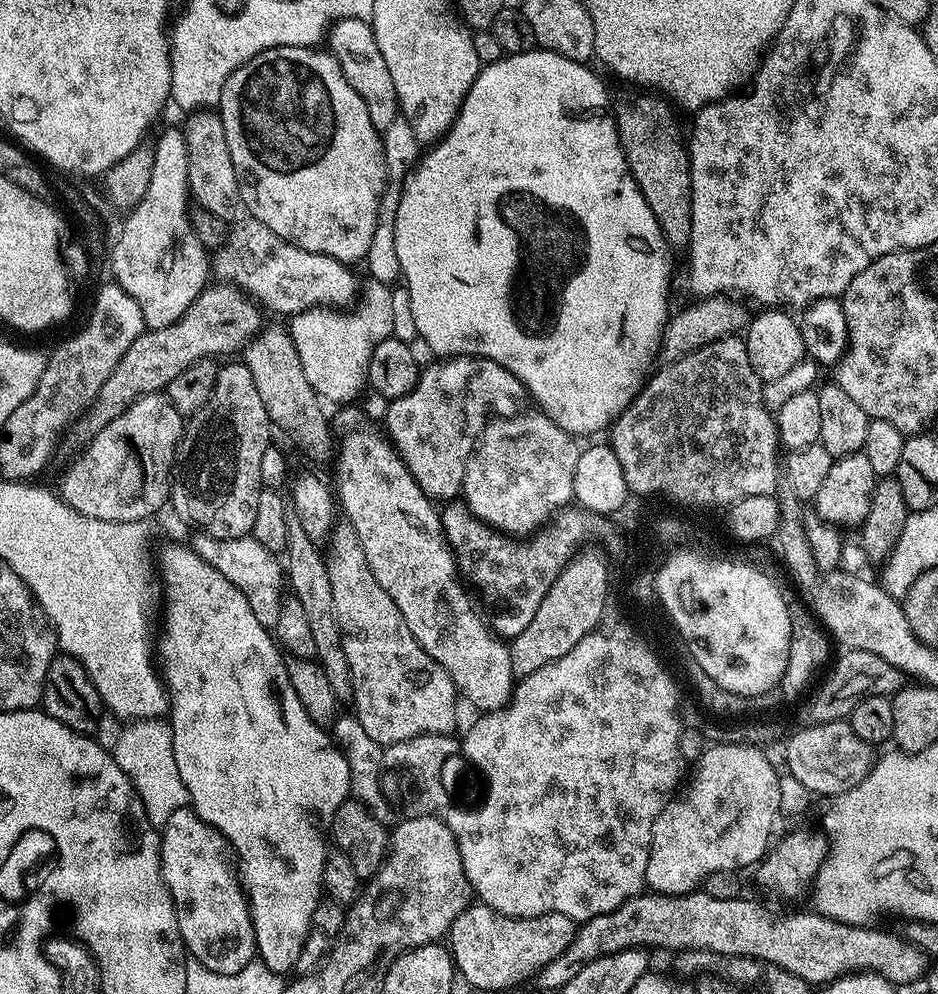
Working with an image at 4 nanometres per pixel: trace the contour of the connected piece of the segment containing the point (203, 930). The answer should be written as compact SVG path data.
M191 807L174 810L160 838L160 873L164 875L178 918L178 930L191 959L218 974L238 974L256 956L256 935L248 897L228 839L201 820Z

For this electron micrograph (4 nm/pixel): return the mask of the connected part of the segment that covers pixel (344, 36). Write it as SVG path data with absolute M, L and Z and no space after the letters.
M340 20L329 31L326 44L342 66L346 82L350 82L362 102L366 102L366 110L370 110L370 122L374 122L376 131L382 134L398 119L401 111L398 90L394 90L394 78L390 78L386 58L382 58L382 50L378 50L371 23L367 20Z

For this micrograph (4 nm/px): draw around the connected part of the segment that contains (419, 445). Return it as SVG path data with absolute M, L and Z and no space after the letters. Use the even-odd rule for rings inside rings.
M454 356L451 358L441 359L439 362L432 362L432 364L421 371L418 382L414 386L414 390L410 390L410 394L406 394L402 398L391 401L388 405L388 413L385 414L382 421L383 427L388 427L386 431L387 439L390 441L397 454L402 458L402 462L410 470L410 474L414 478L414 482L419 486L424 493L428 495L428 499L433 502L452 502L461 495L464 487L464 471L466 470L466 462L472 456L472 449L476 447L476 442L483 431L486 417L489 415L488 404L508 404L516 395L521 395L522 385L520 381L514 378L514 374L505 365L487 360L485 356Z

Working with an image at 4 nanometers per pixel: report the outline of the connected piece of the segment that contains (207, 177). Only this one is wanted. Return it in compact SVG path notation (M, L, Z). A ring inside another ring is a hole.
M196 110L185 124L182 124L186 142L188 163L188 191L191 199L210 214L225 222L239 222L245 219L246 209L242 194L238 190L238 174L234 174L234 162L230 162L230 146L226 146L226 130L216 110Z

